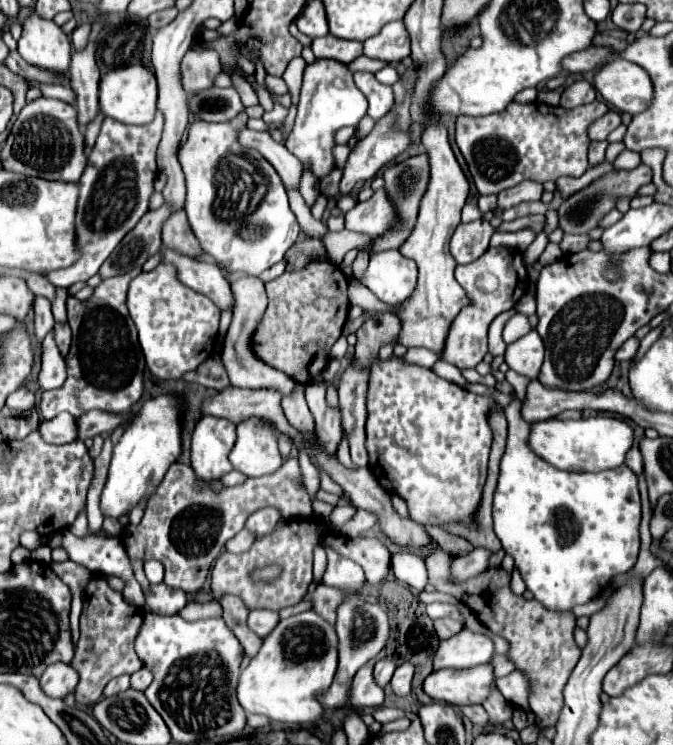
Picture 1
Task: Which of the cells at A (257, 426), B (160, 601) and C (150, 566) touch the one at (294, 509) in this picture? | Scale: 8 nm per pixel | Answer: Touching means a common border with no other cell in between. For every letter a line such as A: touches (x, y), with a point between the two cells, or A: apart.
A: touches (269, 474)
B: touches (176, 588)
C: touches (161, 564)

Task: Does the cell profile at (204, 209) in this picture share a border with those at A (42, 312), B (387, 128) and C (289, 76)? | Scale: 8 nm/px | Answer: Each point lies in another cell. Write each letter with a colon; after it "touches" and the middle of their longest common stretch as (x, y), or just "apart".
A: apart
B: apart
C: apart

